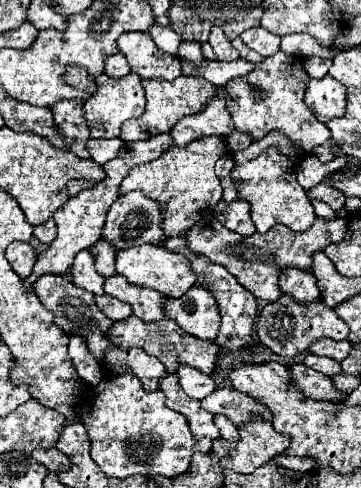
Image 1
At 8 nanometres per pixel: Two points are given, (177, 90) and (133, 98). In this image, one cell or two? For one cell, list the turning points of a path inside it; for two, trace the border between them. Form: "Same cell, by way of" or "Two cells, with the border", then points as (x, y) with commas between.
Two cells, with the border (119, 137), (121, 126), (131, 118), (142, 116), (145, 111), (146, 96), (143, 90), (142, 79)

